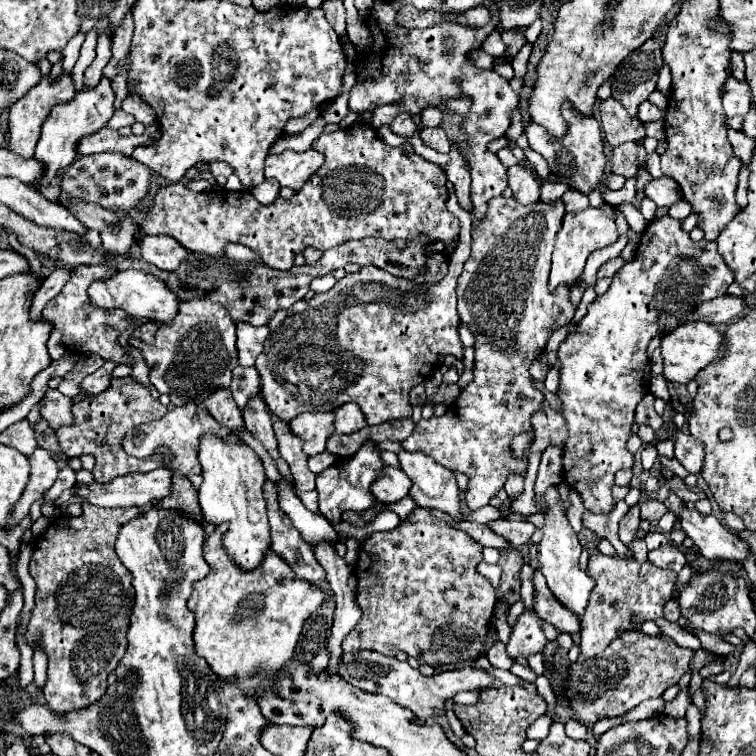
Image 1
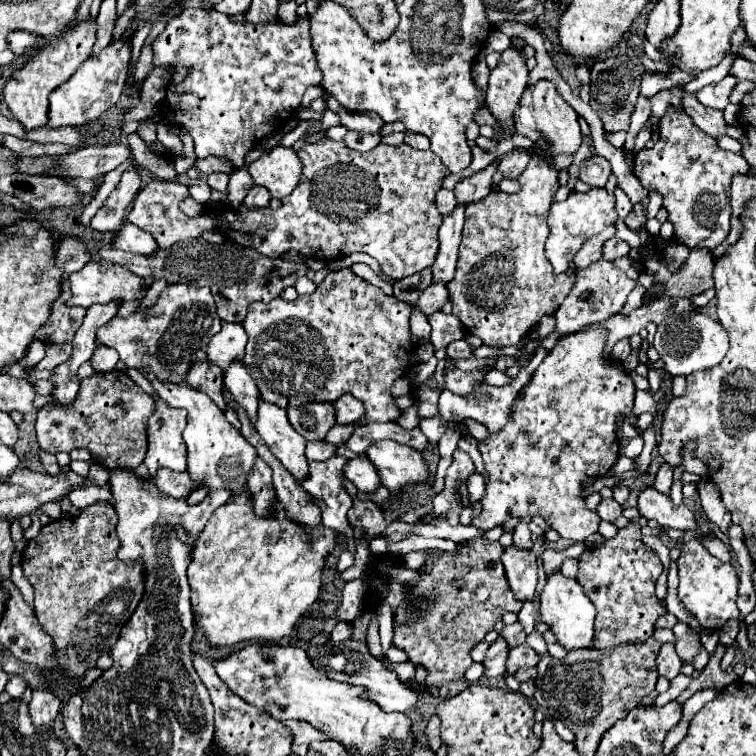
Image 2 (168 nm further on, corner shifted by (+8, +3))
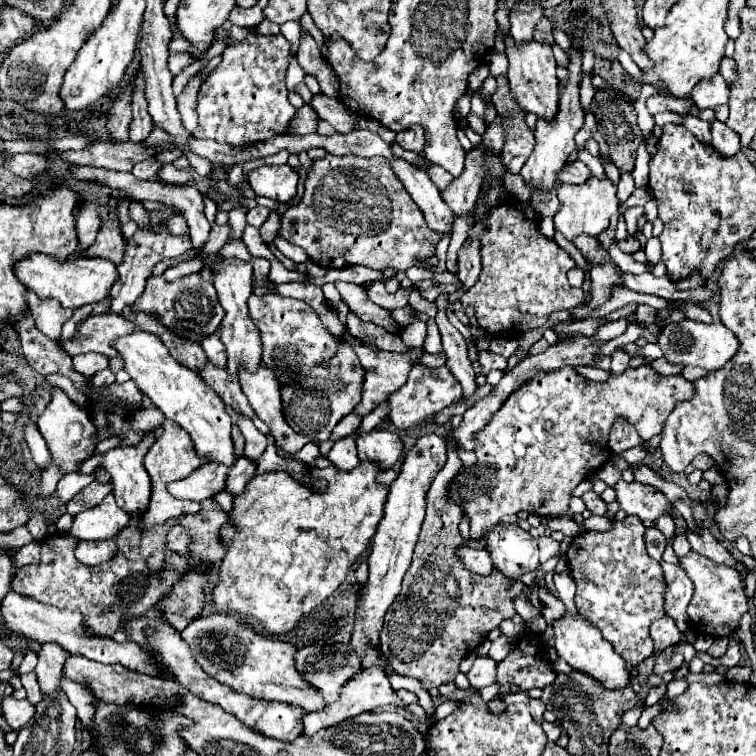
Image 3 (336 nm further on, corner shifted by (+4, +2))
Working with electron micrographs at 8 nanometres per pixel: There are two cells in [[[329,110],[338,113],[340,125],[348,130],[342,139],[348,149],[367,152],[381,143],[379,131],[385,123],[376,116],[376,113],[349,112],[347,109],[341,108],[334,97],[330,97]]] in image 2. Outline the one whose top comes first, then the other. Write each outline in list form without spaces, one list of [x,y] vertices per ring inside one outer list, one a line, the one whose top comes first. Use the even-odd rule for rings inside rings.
[[[330,97],[329,110],[338,113],[340,125],[346,127],[348,131],[379,133],[382,125],[385,124],[380,117],[376,116],[376,113],[349,112],[347,109],[341,108],[341,105],[334,97]]]
[[[348,131],[342,139],[344,145],[348,149],[367,152],[371,151],[381,143],[381,135],[379,133],[365,133],[359,131]]]

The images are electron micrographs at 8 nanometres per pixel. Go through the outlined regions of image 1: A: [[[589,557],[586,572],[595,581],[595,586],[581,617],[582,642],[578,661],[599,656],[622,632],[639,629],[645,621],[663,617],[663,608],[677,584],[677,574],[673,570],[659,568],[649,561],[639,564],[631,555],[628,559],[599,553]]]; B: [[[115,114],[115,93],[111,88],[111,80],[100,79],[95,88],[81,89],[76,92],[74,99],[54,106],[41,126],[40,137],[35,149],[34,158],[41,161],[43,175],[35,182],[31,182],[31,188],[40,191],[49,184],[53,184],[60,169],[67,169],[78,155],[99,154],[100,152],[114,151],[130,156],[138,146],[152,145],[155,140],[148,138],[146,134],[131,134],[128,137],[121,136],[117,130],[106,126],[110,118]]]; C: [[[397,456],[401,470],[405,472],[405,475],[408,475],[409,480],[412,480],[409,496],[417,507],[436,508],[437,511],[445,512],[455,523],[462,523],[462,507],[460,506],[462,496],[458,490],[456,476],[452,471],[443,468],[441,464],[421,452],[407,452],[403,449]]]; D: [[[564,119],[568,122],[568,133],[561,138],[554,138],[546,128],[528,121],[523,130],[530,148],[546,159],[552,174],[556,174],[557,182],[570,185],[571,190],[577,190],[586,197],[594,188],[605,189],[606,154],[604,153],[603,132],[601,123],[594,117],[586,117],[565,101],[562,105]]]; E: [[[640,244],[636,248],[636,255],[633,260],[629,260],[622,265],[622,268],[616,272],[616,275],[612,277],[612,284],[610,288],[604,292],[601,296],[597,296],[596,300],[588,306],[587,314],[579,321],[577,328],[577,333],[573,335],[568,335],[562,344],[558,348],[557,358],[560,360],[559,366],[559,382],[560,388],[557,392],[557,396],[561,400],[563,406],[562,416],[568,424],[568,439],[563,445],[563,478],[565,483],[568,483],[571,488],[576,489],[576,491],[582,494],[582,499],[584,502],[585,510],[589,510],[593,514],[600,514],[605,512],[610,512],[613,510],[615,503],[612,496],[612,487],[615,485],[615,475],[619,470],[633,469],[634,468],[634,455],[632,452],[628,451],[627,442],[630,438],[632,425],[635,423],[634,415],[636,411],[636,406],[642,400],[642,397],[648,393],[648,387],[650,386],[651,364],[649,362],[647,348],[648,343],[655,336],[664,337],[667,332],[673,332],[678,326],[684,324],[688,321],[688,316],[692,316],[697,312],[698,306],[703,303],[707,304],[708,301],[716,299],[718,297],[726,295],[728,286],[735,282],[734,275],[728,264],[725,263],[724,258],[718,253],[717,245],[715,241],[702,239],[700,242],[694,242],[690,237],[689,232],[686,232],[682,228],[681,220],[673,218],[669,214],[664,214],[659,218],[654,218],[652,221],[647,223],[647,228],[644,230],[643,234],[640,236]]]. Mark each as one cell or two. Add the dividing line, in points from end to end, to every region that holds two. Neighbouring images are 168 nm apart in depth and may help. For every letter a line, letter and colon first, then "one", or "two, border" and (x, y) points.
A: one
B: two, border (106, 127), (104, 126), (92, 134), (86, 135), (76, 146), (76, 151), (79, 154)
C: one
D: one
E: one

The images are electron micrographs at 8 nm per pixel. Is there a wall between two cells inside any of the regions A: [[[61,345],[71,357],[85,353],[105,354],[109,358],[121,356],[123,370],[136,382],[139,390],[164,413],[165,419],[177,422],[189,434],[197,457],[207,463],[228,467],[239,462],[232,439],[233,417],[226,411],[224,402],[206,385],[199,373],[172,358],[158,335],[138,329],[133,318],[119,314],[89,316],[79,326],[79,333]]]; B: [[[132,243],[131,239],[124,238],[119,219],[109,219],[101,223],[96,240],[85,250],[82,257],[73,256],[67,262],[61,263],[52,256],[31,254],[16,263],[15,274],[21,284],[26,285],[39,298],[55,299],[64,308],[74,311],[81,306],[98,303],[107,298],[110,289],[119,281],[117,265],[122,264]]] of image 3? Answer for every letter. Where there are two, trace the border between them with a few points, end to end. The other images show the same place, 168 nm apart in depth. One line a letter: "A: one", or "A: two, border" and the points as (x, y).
A: two, border (139, 329), (118, 337), (112, 343), (121, 355)
B: two, border (84, 256), (104, 257), (117, 264)

